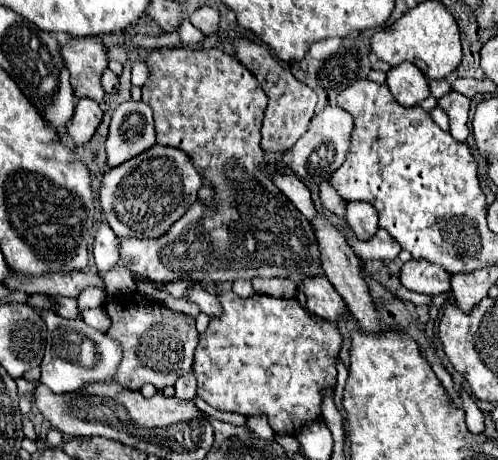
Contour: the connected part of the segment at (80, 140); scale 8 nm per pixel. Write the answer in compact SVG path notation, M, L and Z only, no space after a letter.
M83 98L77 102L75 106L75 114L67 126L67 134L69 138L77 144L77 146L83 146L87 144L97 126L101 124L101 118L103 118L103 110L99 108L97 102L93 102L91 98Z

